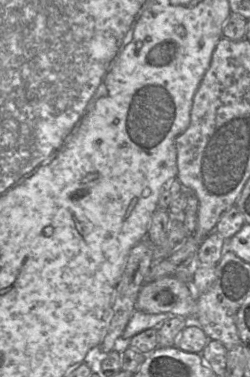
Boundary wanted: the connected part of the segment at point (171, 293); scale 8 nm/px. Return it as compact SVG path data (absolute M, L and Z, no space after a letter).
M162 277L142 285L135 304L136 311L170 313L194 320L196 299L186 283L173 277Z

